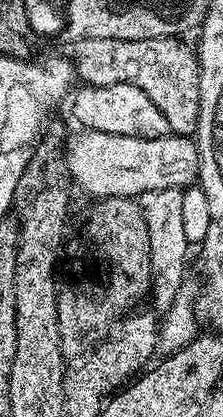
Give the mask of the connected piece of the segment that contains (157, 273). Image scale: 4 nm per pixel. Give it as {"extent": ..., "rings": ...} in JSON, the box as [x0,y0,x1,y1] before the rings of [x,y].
{"extent":[138,188,189,314],"rings":[[[177,188],[153,190],[138,197],[139,205],[145,214],[145,226],[149,230],[149,262],[151,263],[150,299],[155,299],[154,311],[159,314],[167,312],[185,279],[183,267],[187,264],[189,245],[185,238],[185,229],[181,226],[182,191]]]}

